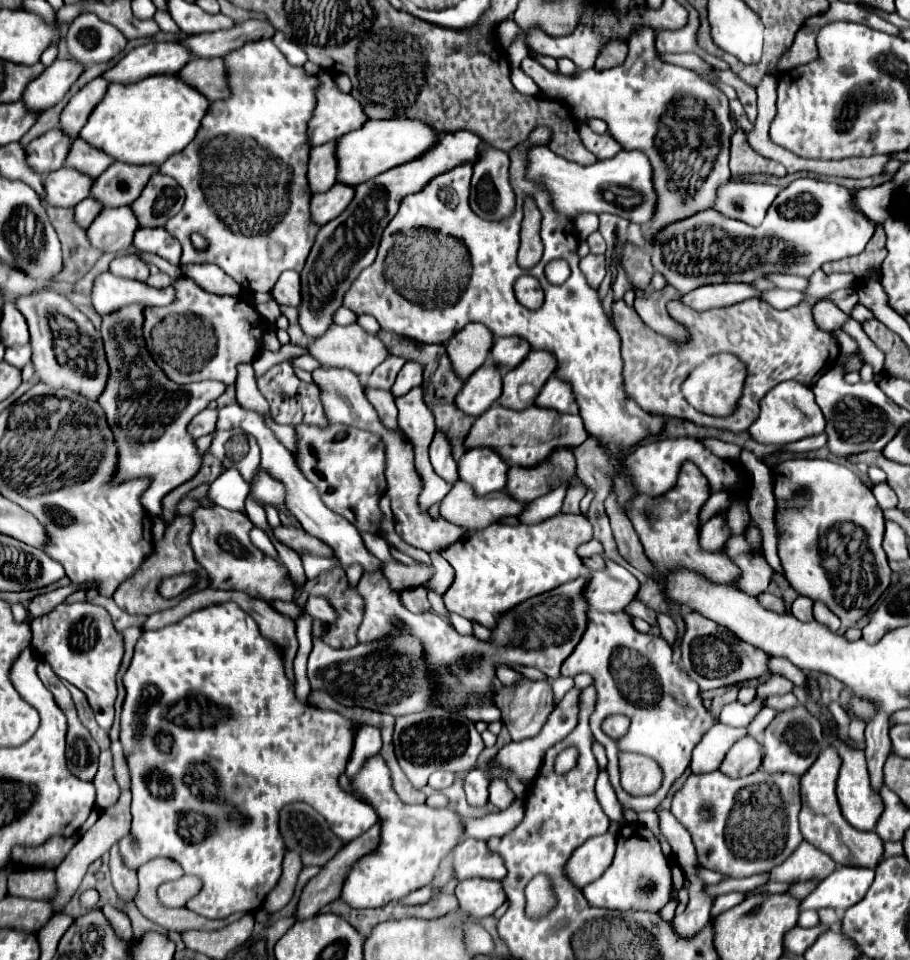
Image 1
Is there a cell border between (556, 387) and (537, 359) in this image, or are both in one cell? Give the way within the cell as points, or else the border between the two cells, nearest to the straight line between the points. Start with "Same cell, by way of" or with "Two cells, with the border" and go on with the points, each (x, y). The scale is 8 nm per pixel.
Two cells, with the border (535, 403), (535, 399), (538, 397), (546, 380), (554, 375)

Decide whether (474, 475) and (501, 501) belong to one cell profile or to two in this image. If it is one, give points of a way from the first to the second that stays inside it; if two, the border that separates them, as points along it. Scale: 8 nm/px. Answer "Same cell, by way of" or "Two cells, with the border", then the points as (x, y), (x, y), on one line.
Two cells, with the border (459, 481), (467, 482), (470, 486), (472, 486), (473, 493), (476, 493), (477, 497), (485, 497), (488, 494), (496, 493), (498, 490), (506, 489)

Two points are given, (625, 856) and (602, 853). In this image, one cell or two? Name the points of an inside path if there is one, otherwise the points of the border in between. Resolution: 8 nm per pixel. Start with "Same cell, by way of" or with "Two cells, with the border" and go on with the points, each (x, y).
Two cells, with the border (582, 889), (584, 886), (600, 878), (610, 867), (610, 864), (612, 864), (617, 848), (617, 833)

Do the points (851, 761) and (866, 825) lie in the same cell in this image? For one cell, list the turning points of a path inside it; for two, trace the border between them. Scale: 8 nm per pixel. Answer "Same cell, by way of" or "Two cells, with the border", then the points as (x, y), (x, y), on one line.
Same cell, by way of (863, 787)

